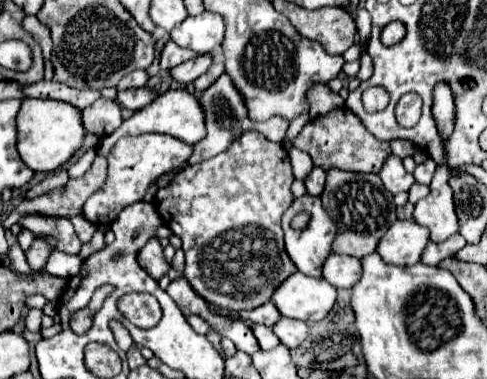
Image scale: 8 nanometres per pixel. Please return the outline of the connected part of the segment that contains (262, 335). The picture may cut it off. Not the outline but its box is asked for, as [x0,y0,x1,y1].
[246,322,280,350]

